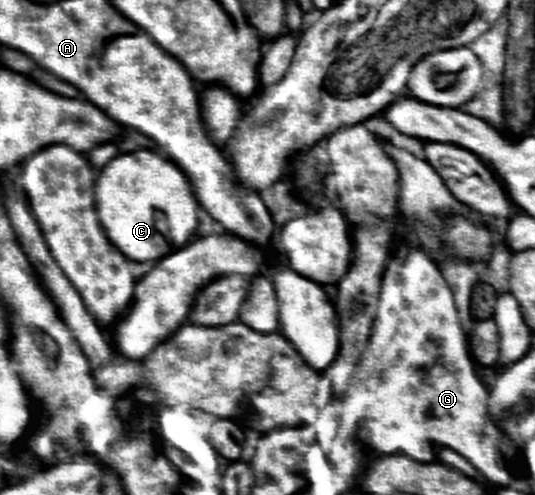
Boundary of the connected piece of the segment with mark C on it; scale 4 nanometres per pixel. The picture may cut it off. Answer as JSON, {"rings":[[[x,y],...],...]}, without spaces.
{"rings":[[[156,155],[120,156],[117,160],[110,161],[108,169],[101,176],[99,173],[98,183],[94,188],[100,227],[108,235],[112,247],[120,253],[121,257],[129,261],[137,260],[138,263],[144,264],[143,266],[163,260],[169,252],[173,251],[174,246],[189,243],[197,235],[196,227],[200,224],[200,216],[202,220],[202,212],[188,177],[163,155]]]}

